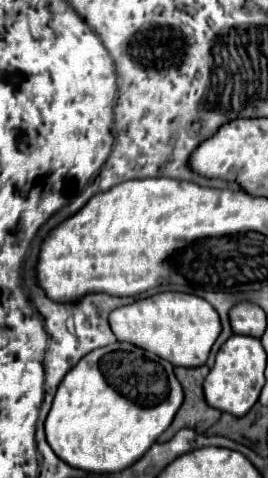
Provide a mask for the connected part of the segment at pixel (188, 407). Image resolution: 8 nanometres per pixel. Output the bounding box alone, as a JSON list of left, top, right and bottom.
[158,365,220,443]

